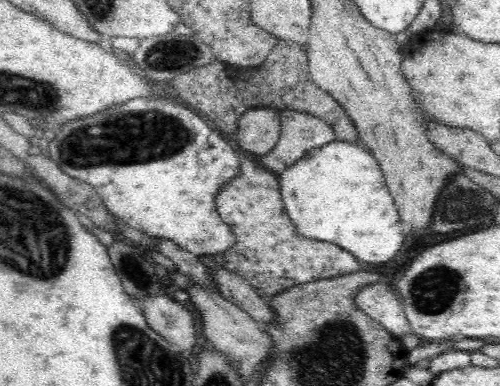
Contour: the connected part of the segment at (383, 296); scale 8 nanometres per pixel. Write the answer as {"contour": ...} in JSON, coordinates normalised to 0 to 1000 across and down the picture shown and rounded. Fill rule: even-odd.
{"contour":[[[754,725],[722,744],[722,754],[710,764],[710,785],[722,806],[762,837],[786,868],[804,873],[824,860],[806,780],[794,772],[774,733]]]}

